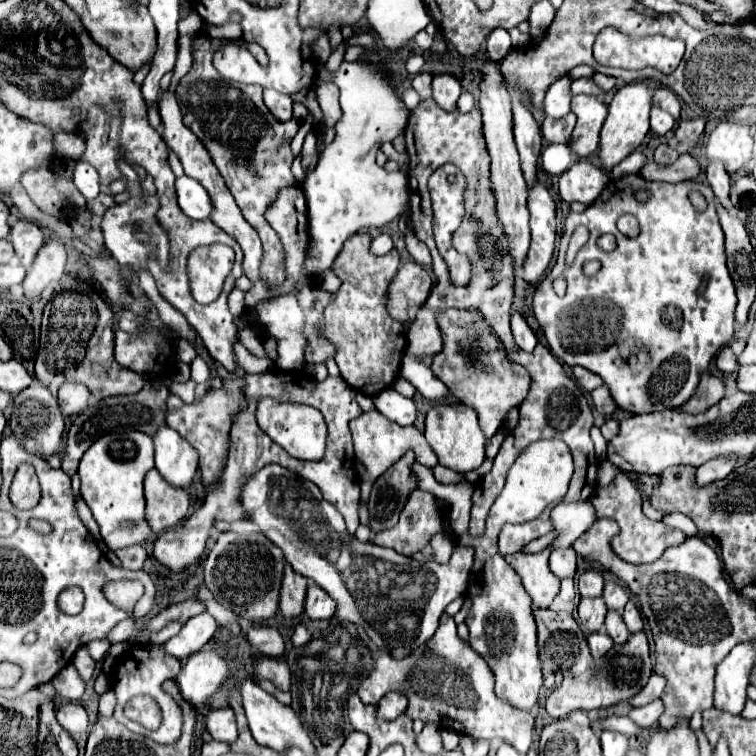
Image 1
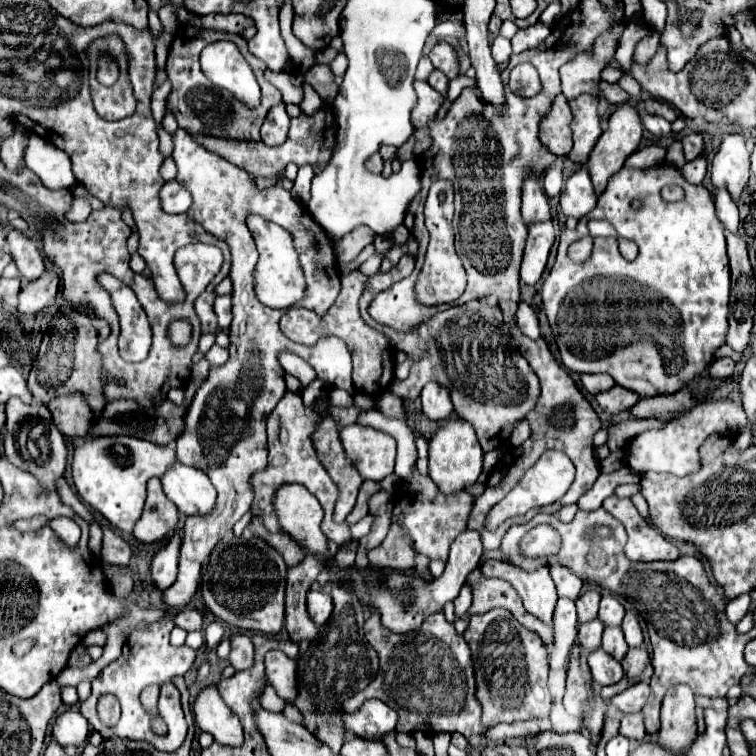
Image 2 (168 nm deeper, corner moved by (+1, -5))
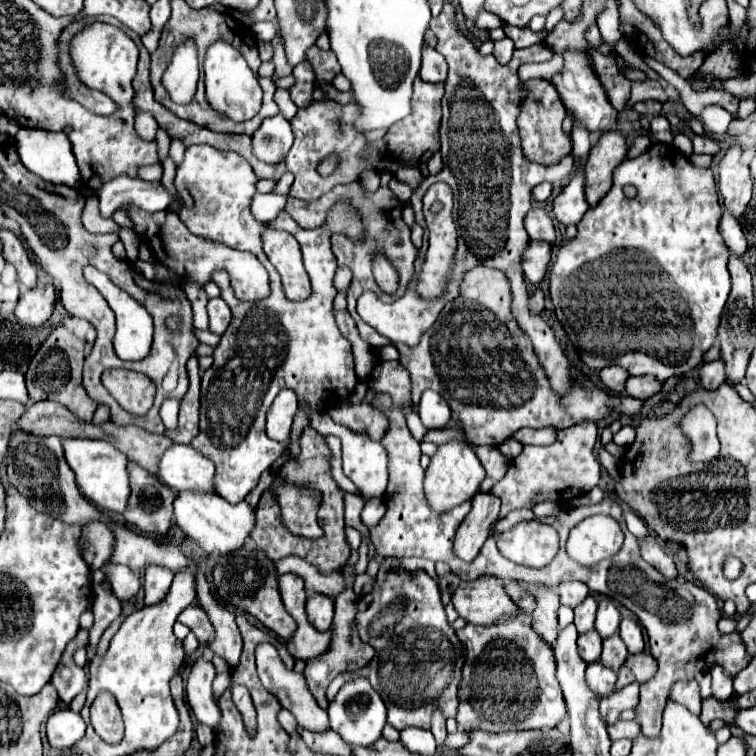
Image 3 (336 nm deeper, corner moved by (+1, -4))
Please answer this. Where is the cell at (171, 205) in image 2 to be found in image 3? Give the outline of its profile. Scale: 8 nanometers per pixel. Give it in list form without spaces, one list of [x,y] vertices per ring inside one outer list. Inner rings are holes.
[[[126,175],[106,183],[106,187],[102,187],[96,193],[96,197],[100,201],[102,217],[112,217],[112,213],[116,209],[124,207],[126,203],[142,207],[148,213],[164,211],[172,203],[172,195],[162,183],[152,183],[152,181],[142,181],[142,179],[126,179]]]

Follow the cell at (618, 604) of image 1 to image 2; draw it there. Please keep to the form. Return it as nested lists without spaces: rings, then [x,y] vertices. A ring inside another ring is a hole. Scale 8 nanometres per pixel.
[[[602,592],[598,620],[602,620],[604,626],[620,626],[622,624],[622,618],[624,618],[622,604],[610,592]]]

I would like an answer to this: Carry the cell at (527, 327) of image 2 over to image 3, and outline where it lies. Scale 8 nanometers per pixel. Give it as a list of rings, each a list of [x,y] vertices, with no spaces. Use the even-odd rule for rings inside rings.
[[[536,289],[530,297],[530,313],[540,315],[542,311],[544,311],[544,293],[542,293],[542,289]]]

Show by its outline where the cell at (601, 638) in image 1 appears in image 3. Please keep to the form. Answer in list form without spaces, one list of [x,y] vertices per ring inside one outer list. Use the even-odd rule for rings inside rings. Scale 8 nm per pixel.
[[[590,663],[586,669],[586,681],[592,687],[592,691],[596,691],[600,697],[608,695],[614,691],[614,683],[616,683],[616,671],[602,665],[602,663]]]

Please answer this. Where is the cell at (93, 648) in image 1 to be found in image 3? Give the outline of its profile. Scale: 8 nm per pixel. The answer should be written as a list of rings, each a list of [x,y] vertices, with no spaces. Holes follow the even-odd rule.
[[[104,581],[94,587],[94,593],[96,593],[96,599],[94,599],[94,605],[92,605],[94,627],[90,629],[90,637],[88,637],[88,645],[92,649],[98,647],[98,641],[102,637],[104,629],[108,627],[108,623],[112,623],[122,611],[122,603],[116,599],[112,589],[108,589],[104,585]]]

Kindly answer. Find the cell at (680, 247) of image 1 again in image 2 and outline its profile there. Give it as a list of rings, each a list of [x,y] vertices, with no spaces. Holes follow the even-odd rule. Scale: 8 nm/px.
[[[656,164],[654,168],[648,168],[648,170],[642,170],[642,168],[622,168],[618,170],[610,182],[608,182],[608,188],[604,190],[604,194],[598,198],[598,204],[596,208],[584,216],[578,226],[574,230],[562,230],[560,234],[560,246],[558,246],[558,254],[556,254],[556,262],[550,270],[550,274],[546,276],[544,284],[542,284],[542,304],[544,304],[544,312],[548,316],[548,322],[554,330],[554,336],[556,336],[556,342],[558,342],[558,348],[560,348],[560,356],[562,356],[562,364],[572,370],[572,372],[578,372],[578,374],[598,374],[598,372],[606,372],[610,374],[616,384],[628,388],[628,390],[634,390],[638,392],[640,396],[658,396],[658,394],[672,394],[672,392],[678,392],[680,388],[684,388],[688,384],[690,378],[696,378],[698,374],[702,374],[710,360],[714,358],[714,350],[718,346],[724,344],[726,340],[726,332],[728,332],[728,302],[730,302],[730,268],[728,268],[728,256],[726,256],[726,240],[724,240],[724,226],[722,222],[716,218],[716,212],[714,212],[714,198],[712,194],[708,192],[708,188],[704,186],[692,186],[684,180],[684,176],[680,174],[680,168],[676,168],[674,164]],[[668,184],[678,184],[684,188],[684,198],[680,202],[664,202],[664,198],[660,196],[660,190]],[[632,200],[638,200],[640,202],[640,208],[632,208]],[[588,220],[608,220],[614,228],[616,228],[616,238],[594,238],[594,248],[592,248],[592,256],[582,262],[582,264],[574,264],[568,256],[566,256],[566,250],[572,242],[588,236]],[[618,238],[626,238],[626,240],[632,240],[636,242],[638,246],[638,256],[636,260],[626,260],[622,258],[622,254],[618,252]]]

